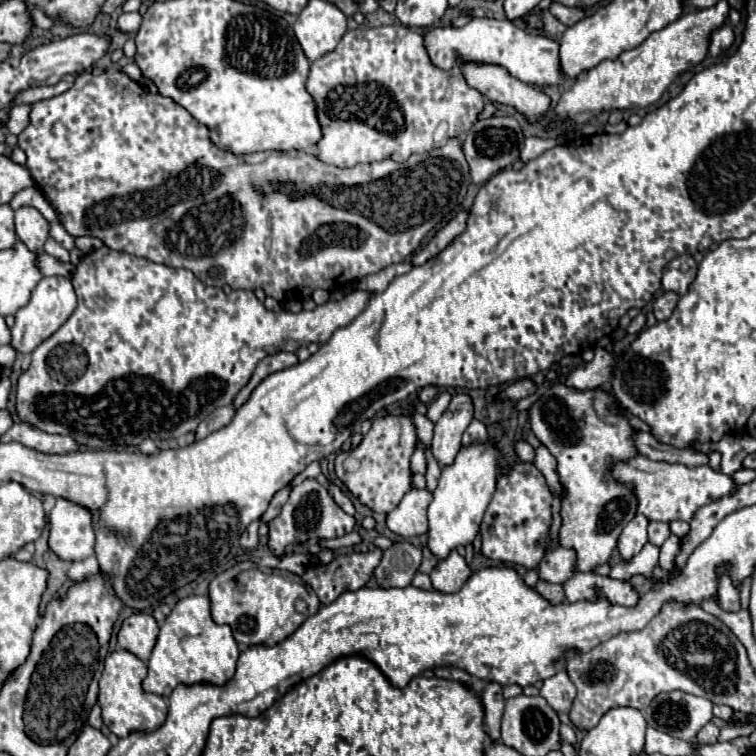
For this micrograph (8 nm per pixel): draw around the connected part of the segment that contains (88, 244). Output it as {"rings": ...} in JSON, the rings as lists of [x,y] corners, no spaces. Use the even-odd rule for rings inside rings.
{"rings":[[[75,237],[75,245],[83,251],[83,253],[91,253],[93,249],[99,249],[103,245],[101,239],[97,237]]]}

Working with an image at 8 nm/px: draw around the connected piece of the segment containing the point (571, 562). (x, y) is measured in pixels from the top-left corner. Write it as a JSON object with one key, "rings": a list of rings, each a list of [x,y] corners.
{"rings":[[[565,547],[545,553],[545,557],[539,563],[539,579],[563,585],[569,577],[577,573],[575,557],[577,555],[573,553],[573,549],[565,549]]]}

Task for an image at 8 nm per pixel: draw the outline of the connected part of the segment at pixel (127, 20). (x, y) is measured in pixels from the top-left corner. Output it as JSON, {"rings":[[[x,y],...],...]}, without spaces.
{"rings":[[[121,13],[119,15],[119,29],[121,31],[137,31],[141,25],[139,13]]]}

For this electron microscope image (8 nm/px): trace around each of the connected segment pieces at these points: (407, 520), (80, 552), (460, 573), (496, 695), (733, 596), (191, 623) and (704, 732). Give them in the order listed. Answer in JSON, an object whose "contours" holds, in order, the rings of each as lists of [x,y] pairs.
{"contours":[[[[411,489],[397,509],[387,515],[387,527],[401,537],[415,537],[427,533],[427,507],[433,493],[427,489]]],[[[57,499],[49,513],[49,549],[63,561],[81,561],[93,555],[91,513],[67,499]]],[[[453,551],[453,553],[449,553],[449,557],[441,559],[435,565],[435,569],[431,571],[433,589],[443,591],[443,593],[455,593],[457,589],[461,589],[465,585],[469,575],[471,575],[471,569],[469,569],[465,557],[461,557],[457,551]]],[[[489,683],[483,693],[481,693],[483,705],[485,705],[485,723],[487,723],[487,733],[493,741],[499,741],[499,721],[503,715],[505,699],[501,693],[501,685]]],[[[719,571],[721,579],[719,579],[719,605],[725,609],[725,611],[739,611],[739,589],[731,583],[731,579]]],[[[189,595],[179,599],[173,611],[167,615],[165,623],[159,627],[157,643],[147,661],[149,673],[141,683],[145,691],[157,693],[161,697],[169,697],[171,691],[183,683],[227,683],[239,659],[239,647],[233,639],[229,625],[217,625],[209,613],[209,597],[205,595]]],[[[709,721],[709,725],[705,725],[705,727],[699,731],[699,735],[697,735],[697,743],[701,743],[701,745],[709,745],[709,743],[715,743],[717,737],[719,737],[719,729]]]]}

